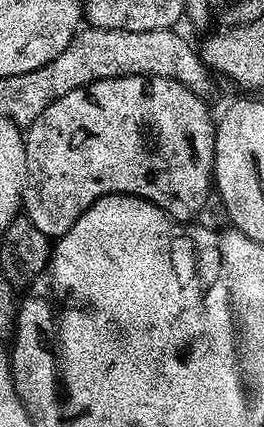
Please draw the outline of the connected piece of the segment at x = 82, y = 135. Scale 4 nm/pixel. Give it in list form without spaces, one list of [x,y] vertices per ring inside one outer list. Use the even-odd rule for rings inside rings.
[[[120,76],[119,78],[107,78],[106,80],[96,80],[82,88],[71,90],[63,94],[35,122],[31,122],[24,129],[24,140],[26,146],[26,178],[24,188],[23,216],[35,226],[44,236],[59,238],[75,226],[75,222],[91,205],[99,198],[104,196],[137,196],[141,200],[151,202],[159,206],[173,220],[182,222],[196,221],[199,214],[199,206],[210,203],[211,189],[213,182],[213,159],[215,158],[215,116],[209,113],[209,108],[205,105],[206,101],[187,86],[183,86],[174,80],[159,78],[158,76]]]

